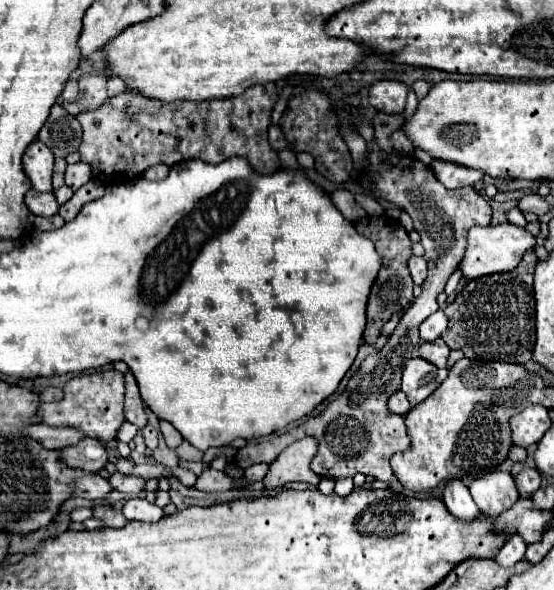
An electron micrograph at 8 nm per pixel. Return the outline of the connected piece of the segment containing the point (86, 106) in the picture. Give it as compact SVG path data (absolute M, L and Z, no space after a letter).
M86 74L79 78L80 80L80 100L76 102L64 102L59 96L57 103L61 105L66 112L76 116L78 112L90 112L106 102L106 78L102 74Z

